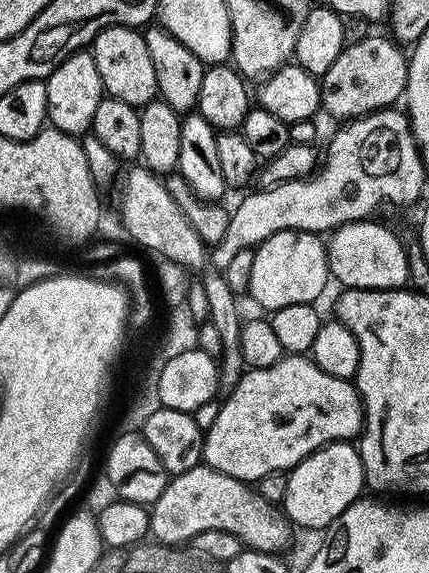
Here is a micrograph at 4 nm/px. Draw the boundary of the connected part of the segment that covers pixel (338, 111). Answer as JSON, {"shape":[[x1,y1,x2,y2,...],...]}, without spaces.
{"shape":[[387,34,372,35,369,39,345,45,334,65,330,65,319,80,323,114,333,115,339,121,349,121,391,108,396,103,395,99,405,94,408,85,409,56,400,50,401,44]]}

